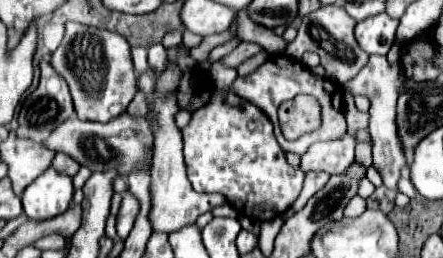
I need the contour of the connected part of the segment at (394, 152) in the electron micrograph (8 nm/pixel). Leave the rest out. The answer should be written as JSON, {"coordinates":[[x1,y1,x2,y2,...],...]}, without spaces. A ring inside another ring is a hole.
{"coordinates":[[370,55,366,67,354,77,354,81,346,83,346,89,350,89,356,95,368,95,370,99,370,135,374,141,372,147,372,157,374,157,374,167,380,171,384,185,388,189,396,189,396,183,400,179,400,169,408,163,406,155,402,153,398,133,396,133,396,99,398,99,398,85,402,81,402,71,398,65,388,65,386,57,382,55]]}

